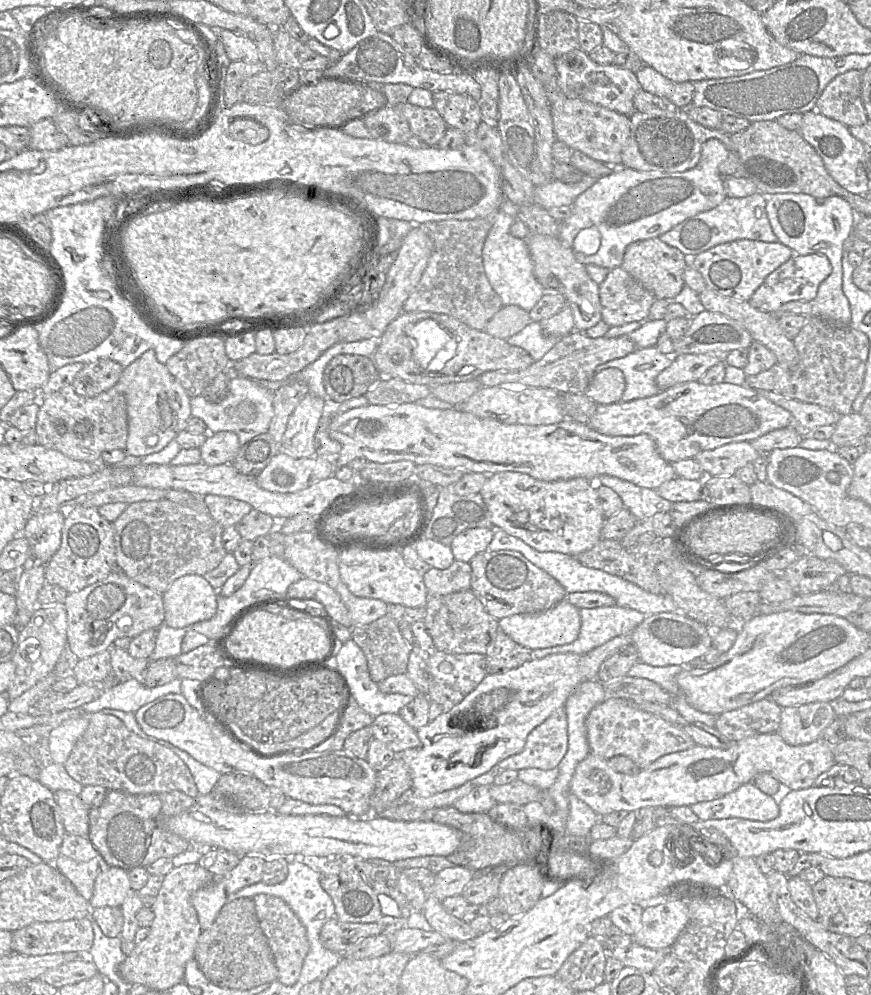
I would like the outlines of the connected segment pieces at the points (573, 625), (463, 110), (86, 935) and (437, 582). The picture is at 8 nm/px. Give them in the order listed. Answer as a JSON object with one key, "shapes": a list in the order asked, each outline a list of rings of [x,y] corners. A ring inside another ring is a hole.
{"shapes":[[[[565,599],[540,613],[521,613],[498,620],[499,628],[516,643],[531,650],[572,643],[581,627],[580,610]]],[[[432,92],[433,108],[442,116],[448,127],[460,130],[469,138],[483,120],[477,100],[465,94]]],[[[90,917],[37,922],[12,932],[12,952],[40,956],[53,953],[88,952],[94,942]]],[[[455,560],[447,569],[430,568],[423,575],[428,596],[443,596],[471,589],[471,565]]]]}

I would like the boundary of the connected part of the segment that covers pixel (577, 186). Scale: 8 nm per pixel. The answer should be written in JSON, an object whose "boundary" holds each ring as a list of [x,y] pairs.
{"boundary":[[[584,174],[576,183],[564,183],[553,178],[544,185],[535,186],[535,202],[546,210],[557,206],[571,206],[575,199],[599,178],[601,177]]]}

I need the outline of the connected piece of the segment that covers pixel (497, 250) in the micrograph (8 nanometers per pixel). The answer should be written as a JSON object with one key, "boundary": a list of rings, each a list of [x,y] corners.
{"boundary":[[[498,210],[483,245],[483,266],[492,288],[499,295],[503,305],[517,305],[530,312],[546,290],[534,275],[534,265],[526,239],[516,238],[510,233],[510,226],[515,219],[516,217]]]}

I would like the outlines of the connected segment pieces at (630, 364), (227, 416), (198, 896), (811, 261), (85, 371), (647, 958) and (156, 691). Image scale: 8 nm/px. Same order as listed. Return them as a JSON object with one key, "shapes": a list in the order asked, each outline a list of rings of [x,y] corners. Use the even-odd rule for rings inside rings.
{"shapes":[[[[656,346],[639,348],[625,357],[610,360],[597,367],[597,371],[606,368],[618,368],[625,377],[625,390],[622,402],[657,395],[661,390],[656,385],[656,377],[669,367],[674,355],[658,351]]],[[[232,373],[228,396],[220,403],[210,403],[202,395],[192,397],[190,400],[191,415],[202,419],[209,433],[234,432],[242,446],[254,436],[268,432],[274,415],[273,397],[274,393],[260,385],[259,382]]],[[[216,878],[210,885],[196,891],[191,897],[191,902],[197,911],[201,930],[208,929],[227,903],[223,878]]],[[[823,254],[793,255],[788,261],[770,273],[756,289],[748,302],[756,309],[767,313],[776,312],[783,304],[791,301],[811,302],[818,287],[831,273],[831,265]]],[[[98,359],[85,364],[75,376],[72,386],[77,394],[94,397],[118,383],[122,366],[112,359]]],[[[632,942],[626,947],[616,948],[610,956],[621,961],[624,966],[652,973],[668,953],[670,953],[670,948],[650,949]]],[[[140,678],[112,684],[103,689],[100,697],[79,707],[84,714],[98,713],[103,709],[116,709],[135,713],[139,708],[168,694],[182,694],[184,680],[176,678],[162,686],[149,688]]]]}

